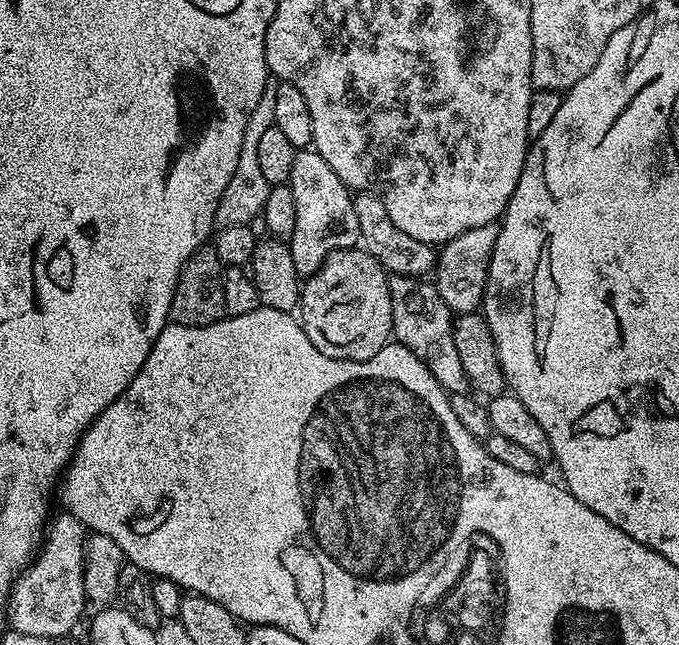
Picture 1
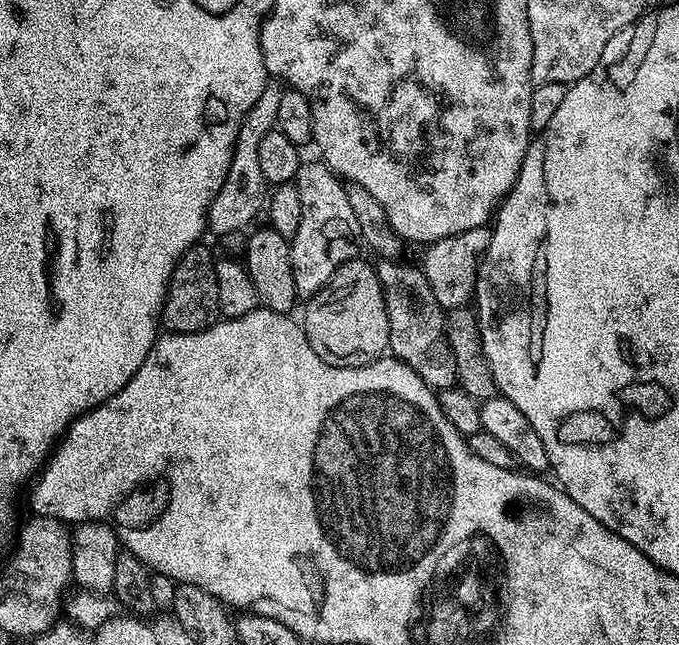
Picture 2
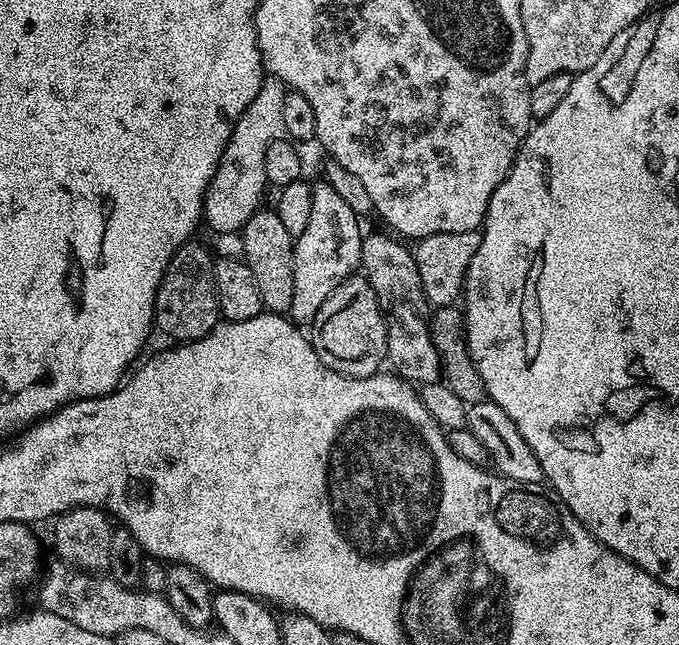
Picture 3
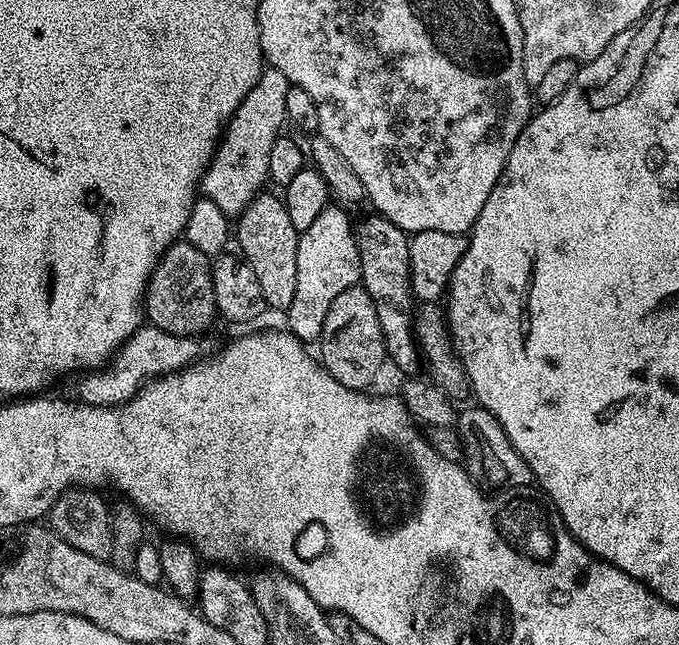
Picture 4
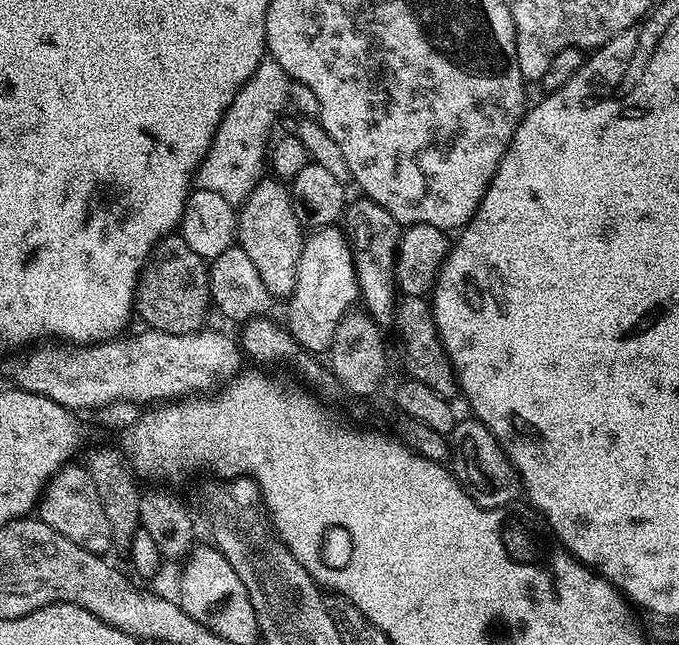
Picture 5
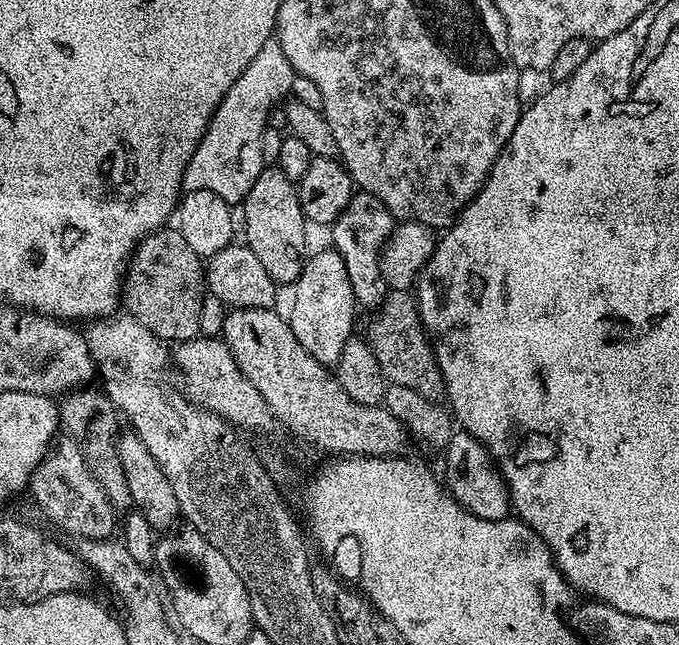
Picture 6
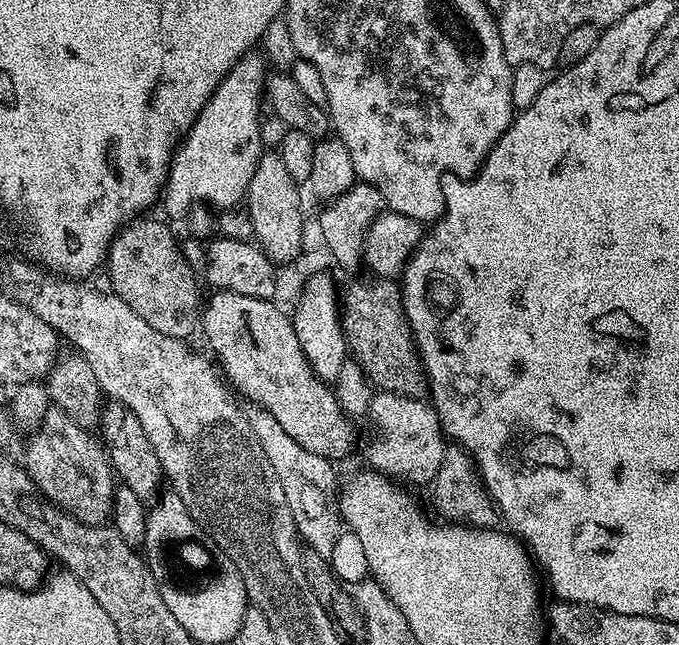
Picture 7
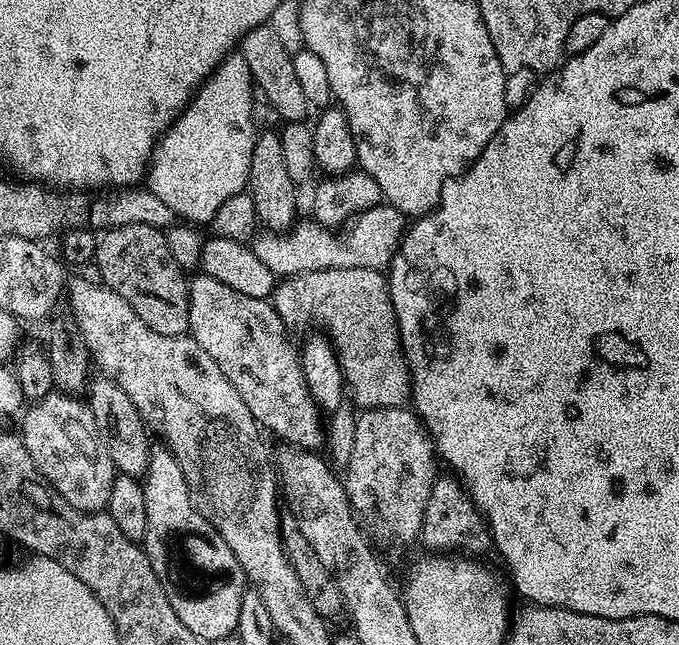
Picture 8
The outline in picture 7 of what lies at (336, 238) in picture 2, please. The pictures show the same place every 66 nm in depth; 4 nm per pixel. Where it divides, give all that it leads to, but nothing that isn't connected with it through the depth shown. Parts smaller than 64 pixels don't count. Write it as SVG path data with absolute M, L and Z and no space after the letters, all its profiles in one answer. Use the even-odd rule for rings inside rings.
M316 272L313 274L312 277L309 278L308 281L304 284L304 293L300 296L300 301L296 304L296 309L291 309L290 312L292 318L292 325L294 326L294 334L298 334L298 346L302 346L302 354L306 354L306 362L310 362L310 366L314 370L314 374L317 376L319 380L325 382L335 382L338 378L338 374L342 369L342 364L344 360L349 359L350 353L348 351L348 340L344 337L344 326L342 323L342 304L341 301L338 299L338 292L336 296L336 284L334 281L331 280L330 277L327 276L324 272Z

